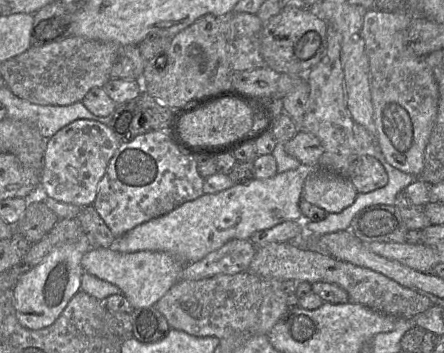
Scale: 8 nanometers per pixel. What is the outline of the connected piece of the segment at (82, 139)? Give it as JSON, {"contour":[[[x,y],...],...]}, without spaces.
{"contour":[[[79,119],[64,126],[47,141],[39,188],[41,196],[80,207],[92,206],[98,184],[120,144],[111,128],[98,121]]]}

